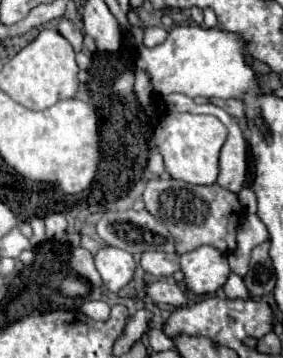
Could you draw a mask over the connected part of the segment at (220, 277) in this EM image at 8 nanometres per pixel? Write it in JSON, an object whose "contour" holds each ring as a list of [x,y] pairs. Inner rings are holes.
{"contour":[[[207,245],[181,255],[181,271],[185,287],[195,295],[215,293],[231,273],[227,257]]]}

